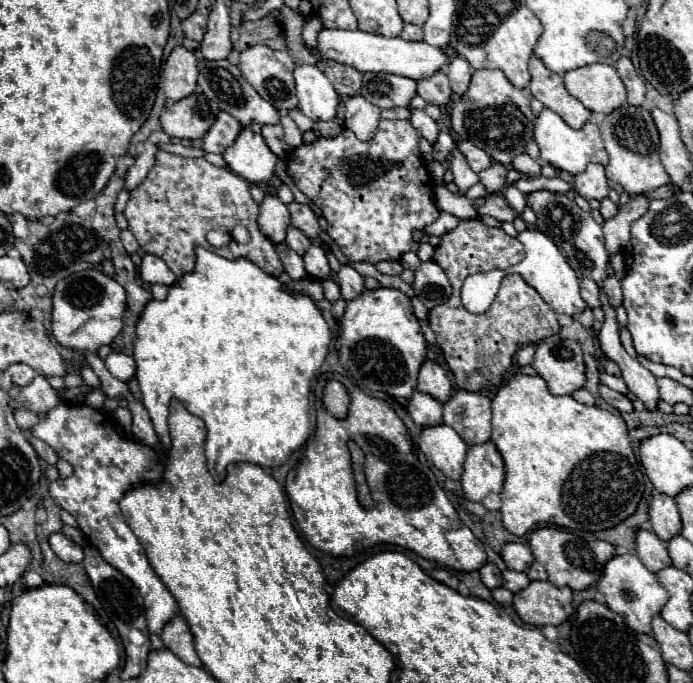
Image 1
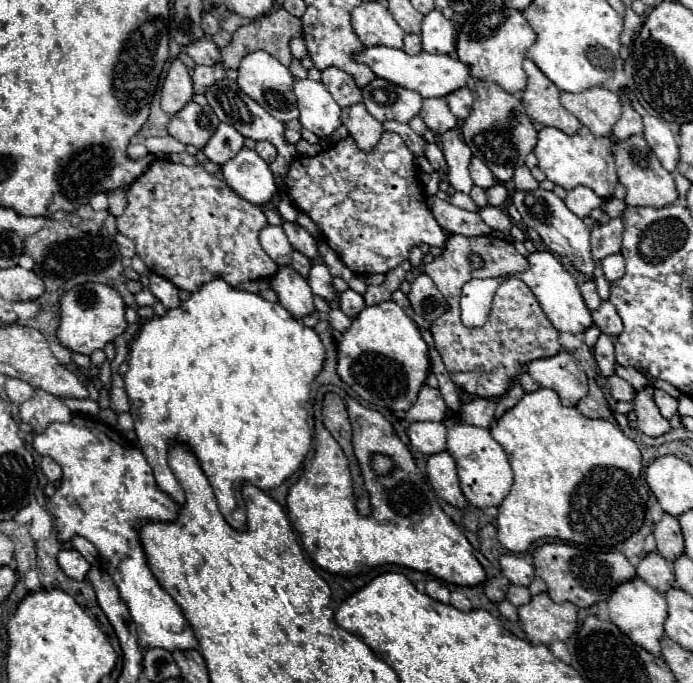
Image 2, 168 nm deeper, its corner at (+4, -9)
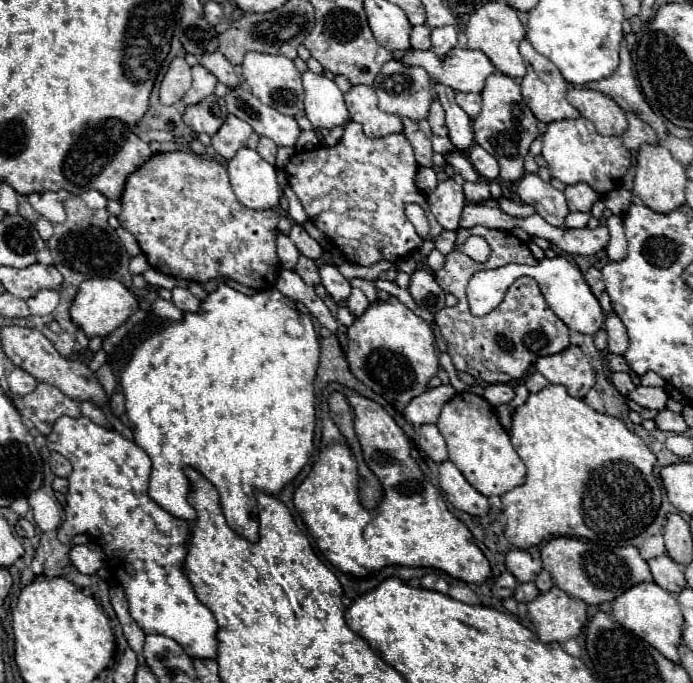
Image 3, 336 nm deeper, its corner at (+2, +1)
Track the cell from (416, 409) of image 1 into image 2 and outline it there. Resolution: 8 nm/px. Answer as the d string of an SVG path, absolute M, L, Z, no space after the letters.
M413 423L409 427L409 439L413 449L423 455L445 451L445 425L443 423Z

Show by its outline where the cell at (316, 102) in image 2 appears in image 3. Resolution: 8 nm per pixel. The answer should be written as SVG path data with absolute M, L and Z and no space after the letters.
M305 71L303 87L305 87L305 115L315 129L317 127L333 129L349 121L343 93L333 79L317 75L313 71Z

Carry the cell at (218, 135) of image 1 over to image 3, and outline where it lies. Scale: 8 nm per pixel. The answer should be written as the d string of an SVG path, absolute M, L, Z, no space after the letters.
M227 115L221 129L211 137L211 145L221 157L231 159L241 147L245 147L251 133L253 129L249 123L237 119L235 115Z

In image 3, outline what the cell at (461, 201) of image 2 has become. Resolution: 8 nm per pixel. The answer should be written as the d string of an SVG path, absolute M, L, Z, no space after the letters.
M453 179L441 181L437 189L427 197L427 201L431 213L443 225L443 229L455 231L459 227L461 209L467 205L461 185L457 185Z

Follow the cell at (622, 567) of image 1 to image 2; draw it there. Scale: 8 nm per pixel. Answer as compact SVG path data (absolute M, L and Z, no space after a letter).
M633 579L621 583L607 601L609 605L609 619L633 641L639 643L643 649L651 651L653 655L661 655L661 637L665 635L663 623L667 617L667 601L663 593L651 589L643 579Z

